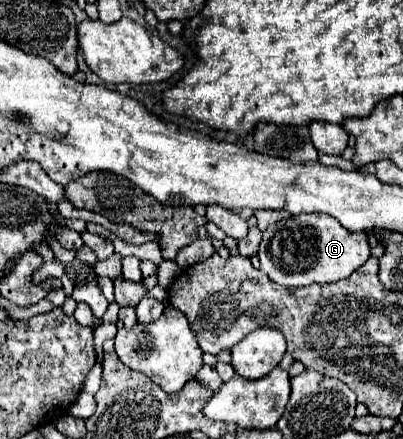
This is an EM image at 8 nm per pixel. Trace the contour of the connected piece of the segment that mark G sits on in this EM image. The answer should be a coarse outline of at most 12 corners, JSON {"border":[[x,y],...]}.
{"border":[[332,216],[268,226],[260,270],[288,288],[342,280],[370,246]]}

